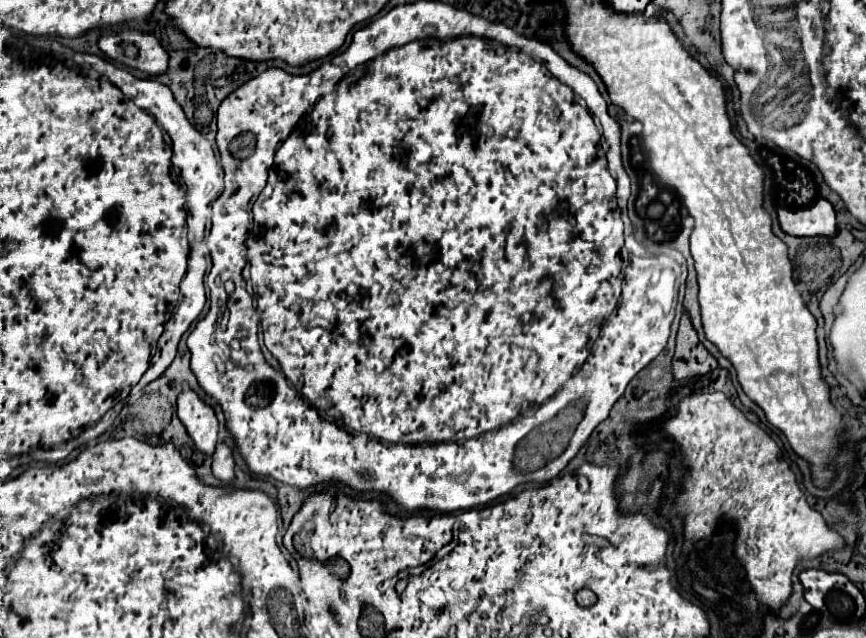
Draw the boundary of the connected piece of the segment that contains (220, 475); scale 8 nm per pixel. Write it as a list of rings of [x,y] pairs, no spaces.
[[[217,443],[217,449],[213,453],[213,475],[225,483],[231,483],[235,477],[235,459],[233,459],[233,447],[227,443]]]

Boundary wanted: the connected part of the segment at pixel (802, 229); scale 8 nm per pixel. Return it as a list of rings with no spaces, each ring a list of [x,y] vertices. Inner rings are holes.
[[[819,197],[807,207],[789,211],[781,209],[777,211],[781,229],[787,235],[795,237],[815,237],[815,235],[837,235],[837,219],[833,205]]]

